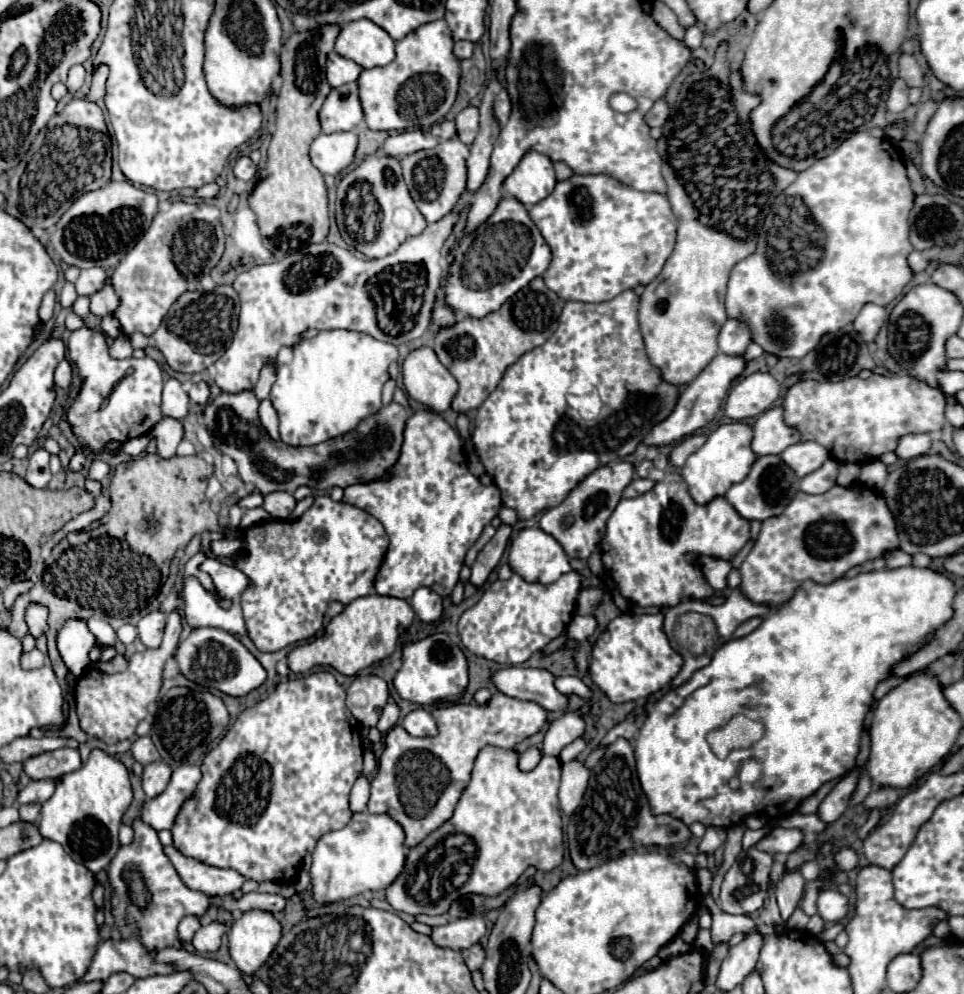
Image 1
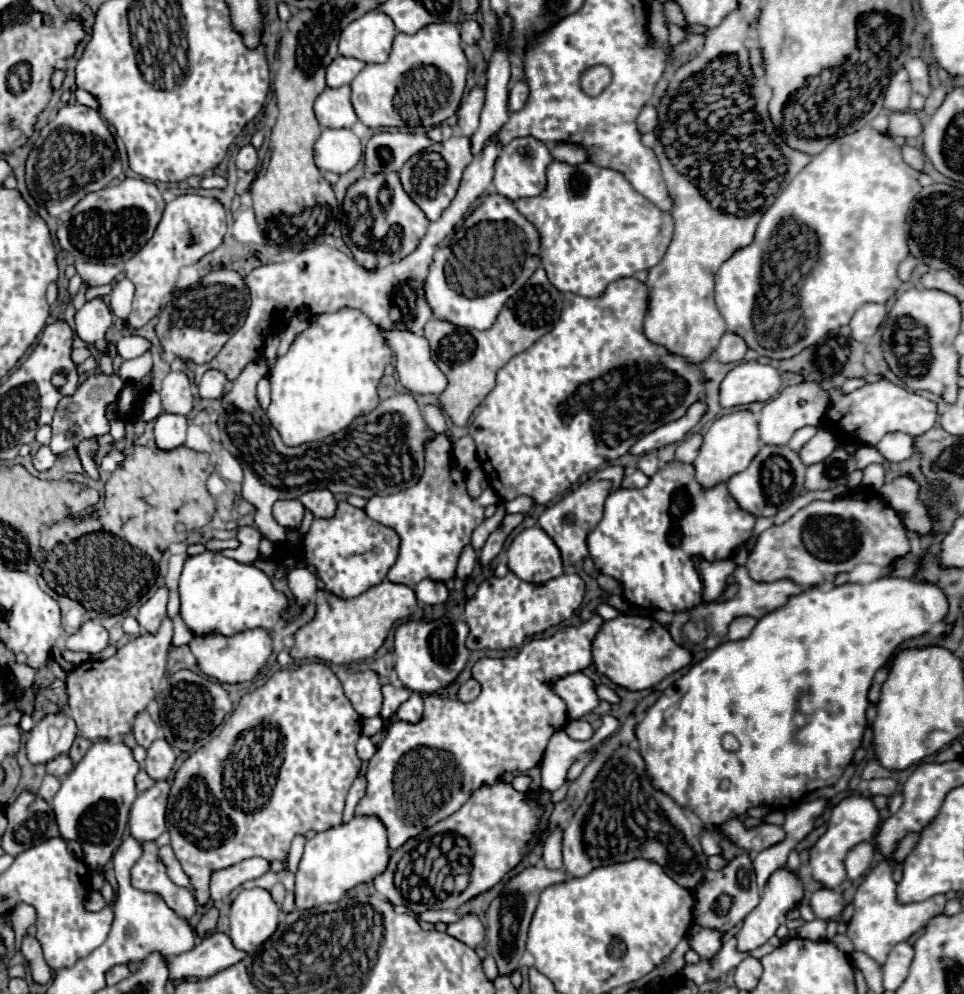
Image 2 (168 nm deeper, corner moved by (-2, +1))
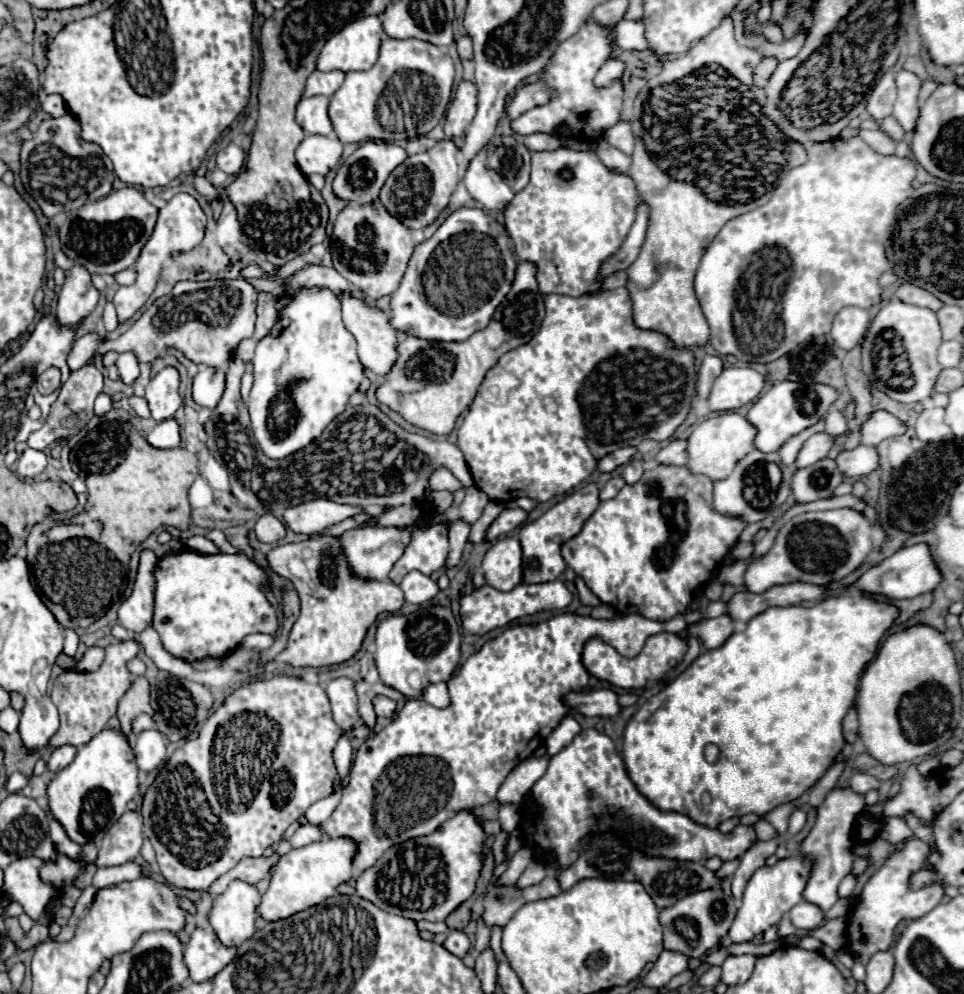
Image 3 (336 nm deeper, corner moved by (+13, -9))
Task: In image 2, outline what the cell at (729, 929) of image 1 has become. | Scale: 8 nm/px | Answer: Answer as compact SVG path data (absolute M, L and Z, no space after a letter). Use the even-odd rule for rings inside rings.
M701 930L689 936L689 948L699 954L701 960L711 958L721 948L721 934L717 930Z

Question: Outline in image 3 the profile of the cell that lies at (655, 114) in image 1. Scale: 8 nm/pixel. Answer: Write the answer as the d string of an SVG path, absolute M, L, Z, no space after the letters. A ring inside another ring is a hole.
M618 122L612 126L612 130L606 132L606 142L610 146L616 146L624 154L632 154L634 150L634 134L632 134L632 124L630 122Z

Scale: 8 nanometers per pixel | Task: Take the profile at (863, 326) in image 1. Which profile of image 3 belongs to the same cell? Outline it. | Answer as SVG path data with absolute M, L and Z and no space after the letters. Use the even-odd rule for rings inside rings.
M844 308L834 318L834 326L832 326L830 336L838 348L852 350L862 340L868 326L870 326L868 310Z

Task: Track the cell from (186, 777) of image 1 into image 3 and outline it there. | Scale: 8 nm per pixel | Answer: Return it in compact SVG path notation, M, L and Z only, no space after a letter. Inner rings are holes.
M128 810L104 836L96 866L106 868L134 860L140 854L142 842L142 814L138 810Z

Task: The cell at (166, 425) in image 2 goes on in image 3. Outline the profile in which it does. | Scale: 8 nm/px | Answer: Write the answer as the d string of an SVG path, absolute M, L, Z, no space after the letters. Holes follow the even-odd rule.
M176 420L156 424L156 428L146 436L146 442L154 448L176 448L176 446L180 446L180 428L178 428Z

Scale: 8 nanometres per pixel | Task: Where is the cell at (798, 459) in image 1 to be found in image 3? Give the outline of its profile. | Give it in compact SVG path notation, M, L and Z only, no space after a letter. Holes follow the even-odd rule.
M824 432L810 436L804 442L804 446L802 446L802 450L794 462L794 468L806 468L806 466L812 466L812 464L824 460L828 456L832 444L834 444L834 440Z

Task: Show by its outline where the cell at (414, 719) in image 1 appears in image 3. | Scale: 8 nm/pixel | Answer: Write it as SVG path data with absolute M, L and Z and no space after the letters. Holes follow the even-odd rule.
M376 696L374 698L374 710L382 718L392 718L396 712L396 702L390 698L384 698L384 696Z

